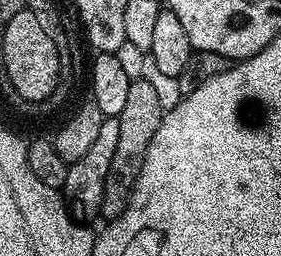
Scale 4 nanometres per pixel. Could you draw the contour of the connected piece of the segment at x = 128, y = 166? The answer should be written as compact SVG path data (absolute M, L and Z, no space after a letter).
M131 80L128 96L124 102L124 111L120 111L117 117L120 123L120 139L116 142L115 153L112 154L112 167L108 167L108 179L104 179L104 199L101 212L103 218L117 219L130 206L134 184L138 182L138 176L144 167L146 152L160 127L163 112L152 83L144 80Z

